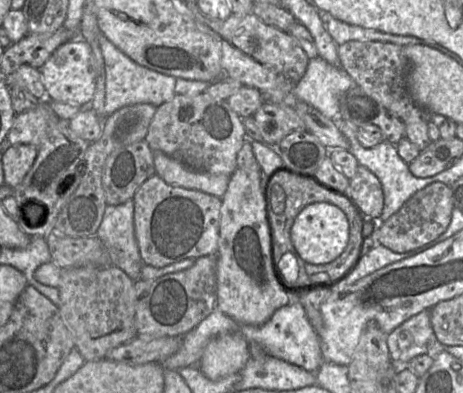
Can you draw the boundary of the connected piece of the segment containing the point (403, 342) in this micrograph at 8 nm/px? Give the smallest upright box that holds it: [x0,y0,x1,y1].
[387,310,443,362]

